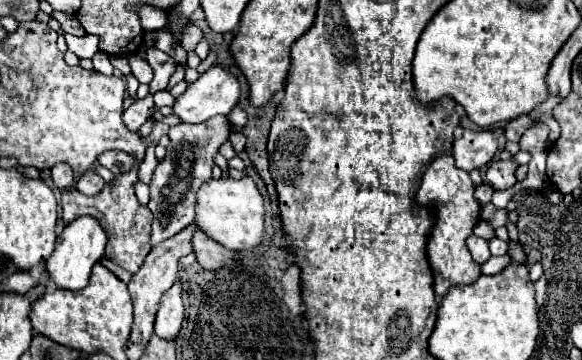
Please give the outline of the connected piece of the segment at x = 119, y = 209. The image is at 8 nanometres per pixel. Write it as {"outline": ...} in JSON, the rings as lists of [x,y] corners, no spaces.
{"outline":[[[137,168],[123,174],[123,178],[115,178],[111,184],[105,184],[105,190],[101,190],[97,196],[83,196],[79,194],[75,188],[73,190],[67,190],[63,192],[63,198],[61,198],[61,206],[63,206],[63,220],[65,224],[67,222],[73,222],[75,218],[83,216],[83,214],[91,214],[95,218],[99,218],[99,222],[103,222],[103,228],[107,230],[107,252],[105,256],[119,264],[121,268],[125,268],[127,272],[137,272],[145,260],[145,256],[149,254],[151,246],[147,246],[149,242],[149,232],[151,232],[151,220],[153,220],[153,214],[147,206],[141,206],[137,196],[135,196],[135,190],[133,190],[133,184],[137,182]]]}

